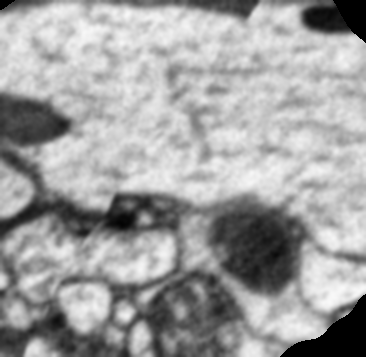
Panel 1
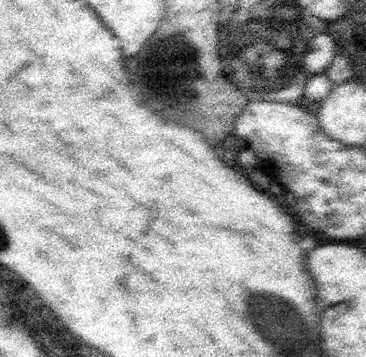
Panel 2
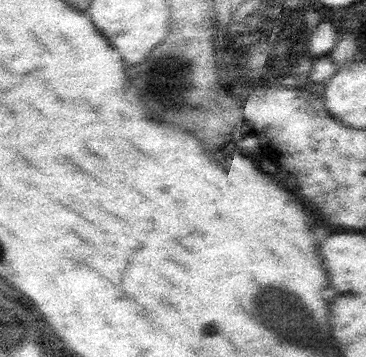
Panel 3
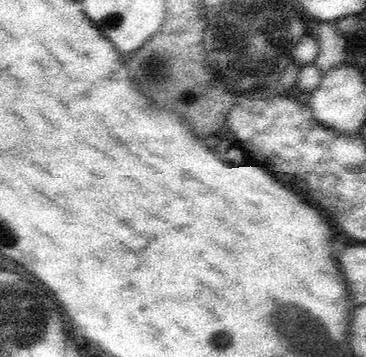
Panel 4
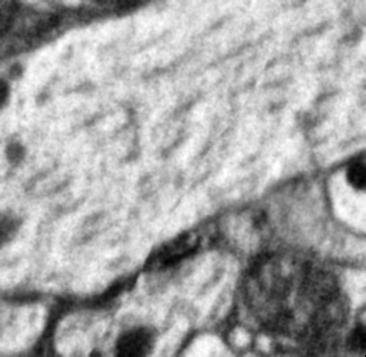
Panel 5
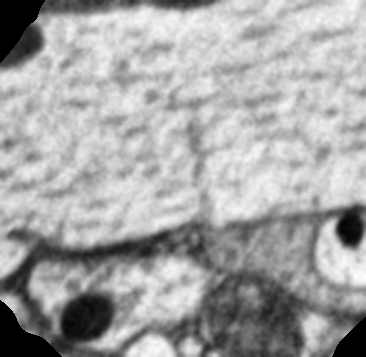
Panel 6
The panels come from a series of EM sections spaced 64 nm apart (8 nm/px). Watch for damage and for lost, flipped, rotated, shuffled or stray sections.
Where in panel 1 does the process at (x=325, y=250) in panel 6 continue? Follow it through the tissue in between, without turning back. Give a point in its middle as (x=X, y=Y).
(x=327, y=282)

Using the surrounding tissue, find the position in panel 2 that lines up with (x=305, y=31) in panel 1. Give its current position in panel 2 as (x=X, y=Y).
(x=11, y=231)

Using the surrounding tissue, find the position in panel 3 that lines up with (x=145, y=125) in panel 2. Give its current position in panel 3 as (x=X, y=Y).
(x=142, y=137)

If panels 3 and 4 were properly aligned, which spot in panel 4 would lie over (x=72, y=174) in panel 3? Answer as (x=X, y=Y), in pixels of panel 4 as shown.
(x=62, y=163)

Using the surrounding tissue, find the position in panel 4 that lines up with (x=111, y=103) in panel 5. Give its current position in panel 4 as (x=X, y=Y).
(x=140, y=268)

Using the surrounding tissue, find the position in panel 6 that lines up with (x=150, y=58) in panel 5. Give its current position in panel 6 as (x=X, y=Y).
(x=189, y=58)

